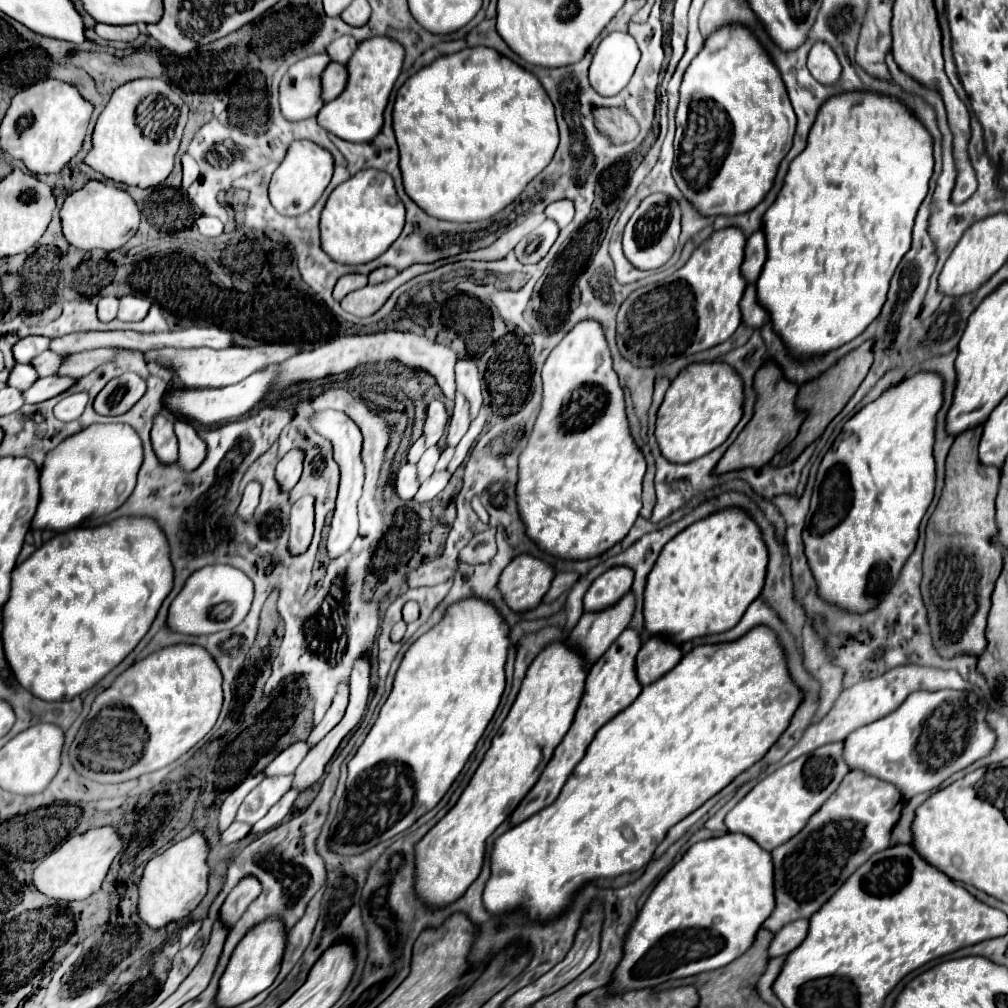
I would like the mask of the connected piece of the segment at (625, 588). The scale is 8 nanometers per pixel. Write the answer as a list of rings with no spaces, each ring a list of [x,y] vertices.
[[[616,566],[596,578],[584,596],[584,612],[600,612],[620,602],[632,588],[632,570]]]

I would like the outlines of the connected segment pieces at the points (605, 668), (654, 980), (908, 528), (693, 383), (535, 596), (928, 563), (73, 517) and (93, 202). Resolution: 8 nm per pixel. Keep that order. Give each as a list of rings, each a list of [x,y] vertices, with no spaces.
[[[624,630],[614,644],[600,656],[600,660],[590,668],[588,676],[586,676],[586,684],[584,684],[584,692],[576,710],[576,716],[572,720],[570,730],[566,732],[566,736],[562,738],[562,742],[558,744],[558,748],[554,750],[552,760],[546,764],[544,772],[540,774],[538,782],[532,786],[532,790],[524,796],[524,800],[518,804],[518,808],[512,812],[510,816],[510,826],[516,826],[520,822],[524,822],[526,818],[530,818],[532,814],[536,814],[538,810],[550,806],[558,794],[560,788],[564,786],[566,778],[570,776],[570,772],[574,770],[574,766],[582,760],[582,756],[586,754],[586,748],[590,746],[590,742],[594,740],[594,734],[608,722],[612,720],[620,710],[624,710],[626,706],[630,706],[642,686],[636,680],[636,672],[634,672],[634,658],[636,652],[640,650],[640,636],[634,630]]]
[[[724,834],[720,838],[698,842],[664,874],[664,878],[658,880],[646,898],[642,910],[628,928],[628,938],[624,940],[624,960],[620,960],[620,966],[616,966],[616,974],[612,974],[608,990],[656,988],[668,980],[688,978],[706,970],[722,968],[750,948],[760,924],[772,910],[774,886],[770,852],[762,850],[744,834]]]
[[[920,372],[910,380],[886,390],[878,400],[866,404],[854,418],[844,424],[844,430],[834,440],[824,456],[816,492],[820,492],[818,514],[808,516],[802,532],[804,554],[812,566],[818,594],[824,602],[840,606],[850,614],[864,614],[876,608],[876,602],[896,582],[904,562],[912,554],[918,538],[918,526],[934,496],[934,424],[936,412],[942,406],[942,378],[930,372]]]
[[[690,364],[670,384],[662,406],[656,414],[656,442],[662,456],[674,464],[688,464],[718,448],[742,418],[742,380],[726,364]]]
[[[522,554],[516,556],[508,568],[500,574],[498,590],[504,598],[504,602],[514,612],[526,612],[536,608],[544,594],[550,588],[550,582],[554,578],[554,568],[546,562]]]
[[[972,428],[964,434],[960,434],[952,448],[950,448],[950,454],[946,458],[946,484],[944,484],[944,490],[942,490],[942,496],[938,500],[938,506],[936,510],[932,512],[930,520],[928,520],[928,526],[926,526],[926,550],[924,550],[924,578],[922,578],[922,584],[920,584],[920,590],[922,590],[922,598],[924,598],[924,604],[926,604],[926,610],[928,610],[928,626],[930,626],[930,634],[932,634],[932,644],[936,646],[936,652],[942,656],[942,658],[954,658],[954,656],[960,656],[960,654],[972,654],[976,658],[980,658],[980,654],[984,652],[984,646],[986,646],[986,618],[988,618],[988,612],[990,612],[990,596],[992,596],[992,590],[996,586],[996,578],[1000,576],[1000,570],[1004,566],[1004,558],[1002,558],[1002,548],[994,544],[994,536],[998,534],[998,528],[996,528],[996,520],[994,520],[994,500],[996,500],[996,494],[998,494],[998,486],[1000,486],[1000,470],[994,468],[994,466],[984,466],[980,460],[978,460],[978,444],[980,444],[980,438],[982,438],[982,428]]]
[[[92,424],[60,442],[40,468],[40,502],[32,518],[34,530],[68,532],[84,520],[108,516],[118,510],[136,488],[136,474],[144,450],[140,436],[128,424]]]
[[[90,180],[84,188],[66,196],[60,208],[60,220],[62,232],[72,246],[80,250],[102,248],[110,252],[124,246],[136,234],[140,224],[140,210],[128,192],[98,180]]]

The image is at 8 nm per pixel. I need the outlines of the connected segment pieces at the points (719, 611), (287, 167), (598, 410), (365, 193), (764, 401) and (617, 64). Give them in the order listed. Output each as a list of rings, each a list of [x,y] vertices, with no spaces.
[[[736,508],[720,510],[688,526],[664,546],[660,558],[656,560],[656,566],[648,574],[644,590],[644,608],[642,608],[644,630],[648,632],[648,636],[670,638],[678,646],[706,634],[720,634],[730,630],[740,622],[746,608],[758,598],[764,586],[766,564],[768,564],[768,552],[760,538],[760,530],[742,510]]]
[[[310,140],[292,142],[284,162],[272,174],[272,182],[270,182],[272,206],[284,216],[300,216],[300,214],[308,212],[318,202],[318,198],[322,196],[326,186],[330,184],[332,170],[334,170],[334,160],[332,160],[330,152],[322,150],[318,144],[314,144]]]
[[[582,320],[578,322],[566,336],[564,340],[550,352],[544,368],[542,368],[542,382],[544,382],[544,396],[542,396],[542,408],[540,414],[534,422],[534,428],[530,432],[528,438],[528,446],[522,450],[520,454],[520,468],[518,468],[518,484],[516,484],[516,502],[518,502],[518,510],[520,510],[520,518],[526,526],[526,534],[528,538],[538,546],[538,550],[542,550],[544,554],[550,554],[554,558],[560,560],[590,560],[596,558],[600,554],[604,554],[606,550],[610,550],[614,544],[618,544],[634,526],[638,512],[642,508],[642,478],[646,472],[646,462],[642,452],[636,448],[632,436],[630,436],[630,428],[628,428],[628,420],[626,420],[626,406],[624,406],[624,390],[618,384],[616,372],[612,370],[612,358],[610,358],[610,350],[602,332],[602,326],[596,320]]]
[[[362,170],[342,182],[328,198],[322,220],[322,250],[340,264],[366,264],[384,254],[404,228],[404,204],[396,194],[394,180],[386,172]]]
[[[766,362],[756,372],[754,390],[758,394],[758,400],[756,400],[756,406],[754,406],[754,416],[746,424],[746,428],[740,432],[740,436],[730,444],[726,454],[720,458],[720,462],[712,470],[714,476],[720,476],[720,474],[726,474],[726,472],[732,472],[732,470],[742,470],[742,468],[758,470],[764,464],[768,464],[774,458],[774,454],[784,450],[798,434],[798,428],[804,420],[804,414],[798,412],[796,406],[794,406],[798,388],[796,388],[796,384],[784,382],[784,376],[774,362]]]
[[[624,32],[608,34],[596,48],[588,78],[600,96],[616,96],[632,78],[640,60],[640,50],[632,36]]]

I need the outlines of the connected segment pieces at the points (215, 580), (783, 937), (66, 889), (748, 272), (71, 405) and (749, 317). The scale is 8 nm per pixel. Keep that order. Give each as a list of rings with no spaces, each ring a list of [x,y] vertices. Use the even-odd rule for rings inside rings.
[[[224,564],[204,566],[204,570],[196,570],[196,574],[188,578],[180,594],[170,604],[166,624],[172,632],[190,636],[204,636],[228,630],[238,626],[246,618],[252,604],[252,596],[254,596],[252,580],[242,570]],[[218,604],[230,604],[230,606],[218,606]]]
[[[796,920],[796,922],[790,922],[788,926],[784,926],[784,930],[776,932],[772,942],[770,942],[770,948],[768,948],[768,954],[770,956],[786,956],[790,954],[808,934],[808,920]]]
[[[102,826],[78,836],[70,836],[66,842],[62,842],[56,850],[52,850],[40,860],[40,864],[32,874],[32,884],[40,894],[56,902],[84,900],[100,890],[108,866],[112,864],[114,856],[120,850],[122,850],[122,838],[110,826]]]
[[[758,230],[746,240],[744,262],[742,262],[742,276],[744,276],[746,284],[758,280],[764,260],[766,260],[766,240],[764,240],[764,232]]]
[[[76,392],[72,396],[66,396],[62,402],[58,402],[54,406],[54,414],[58,420],[62,422],[70,422],[70,420],[76,420],[82,412],[84,412],[84,406],[88,402],[88,394],[84,392]]]
[[[750,284],[746,286],[746,292],[740,302],[740,312],[742,312],[742,324],[750,328],[762,328],[766,324],[766,310],[756,302],[756,286]]]

